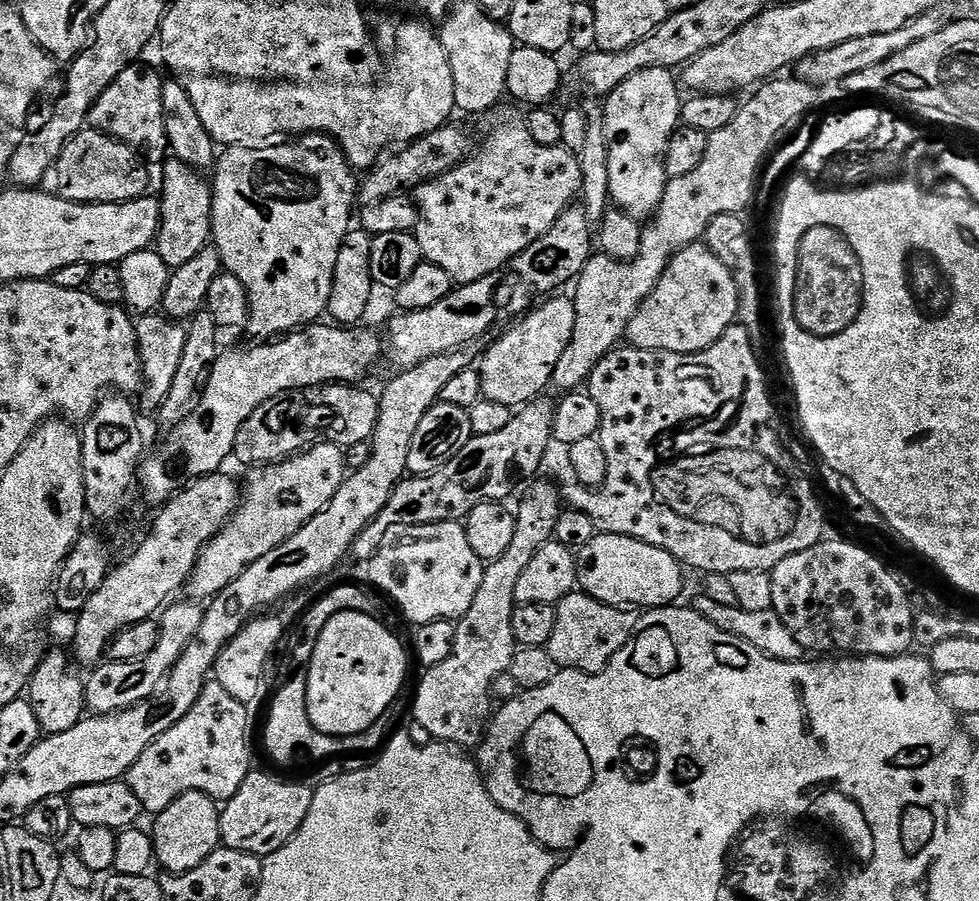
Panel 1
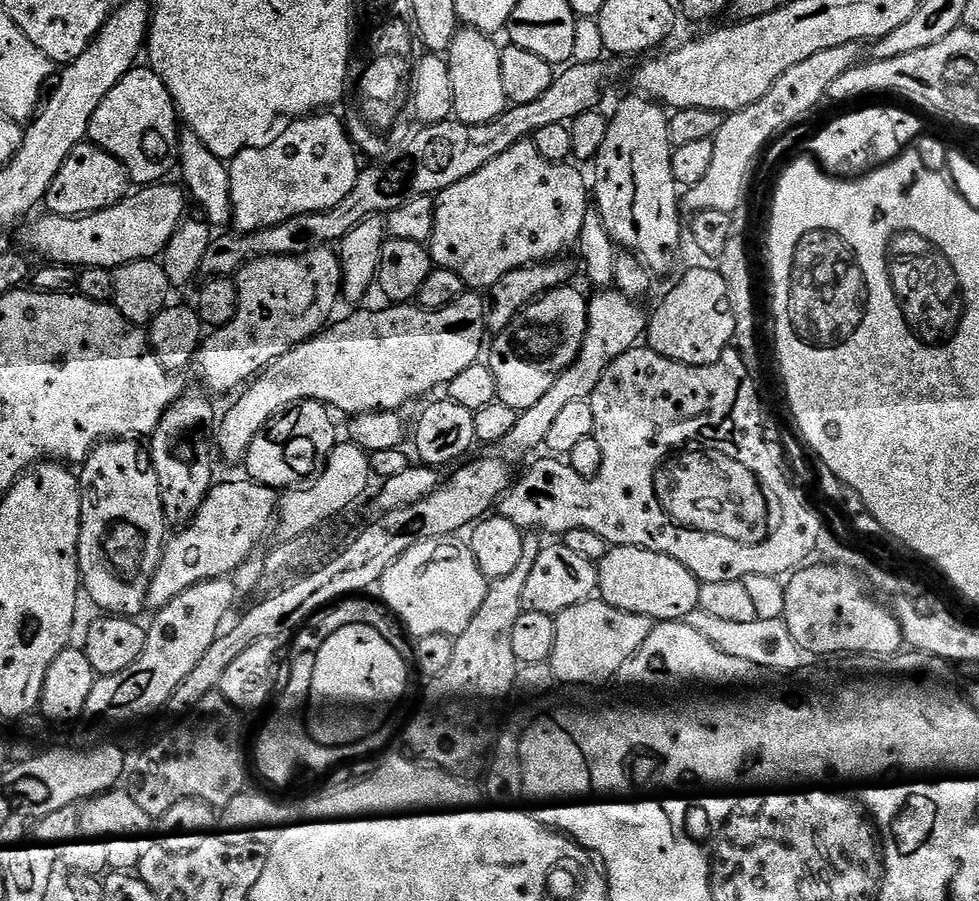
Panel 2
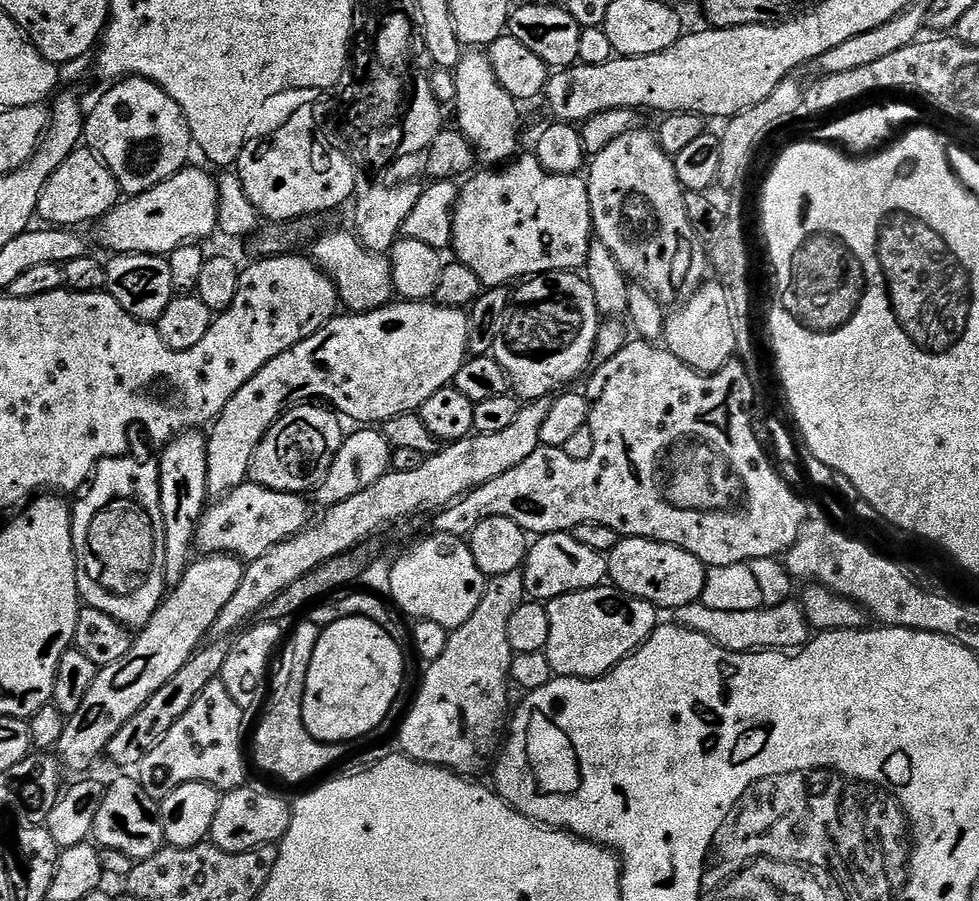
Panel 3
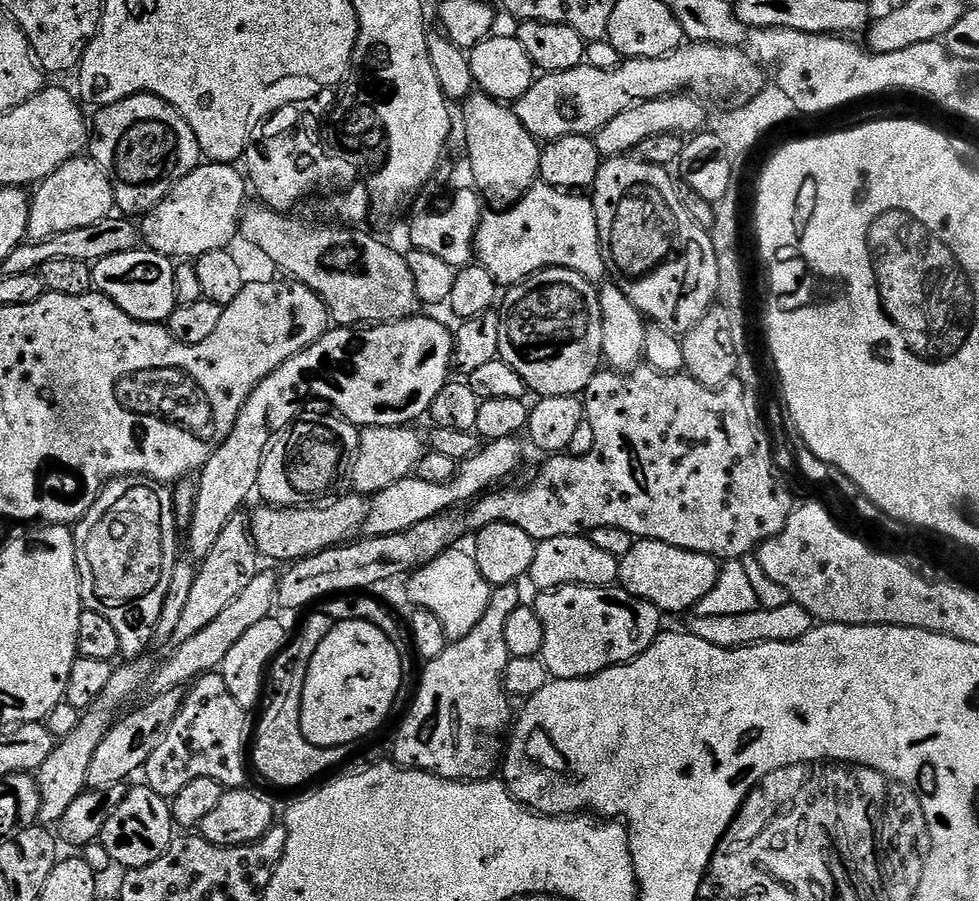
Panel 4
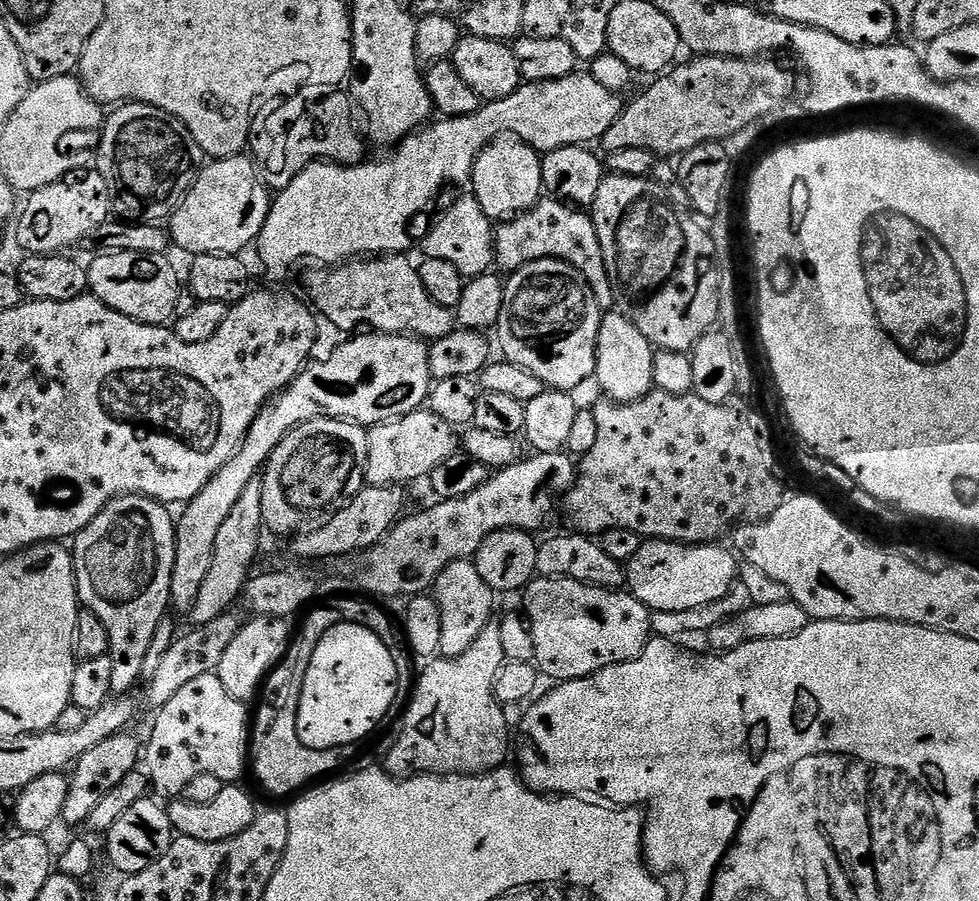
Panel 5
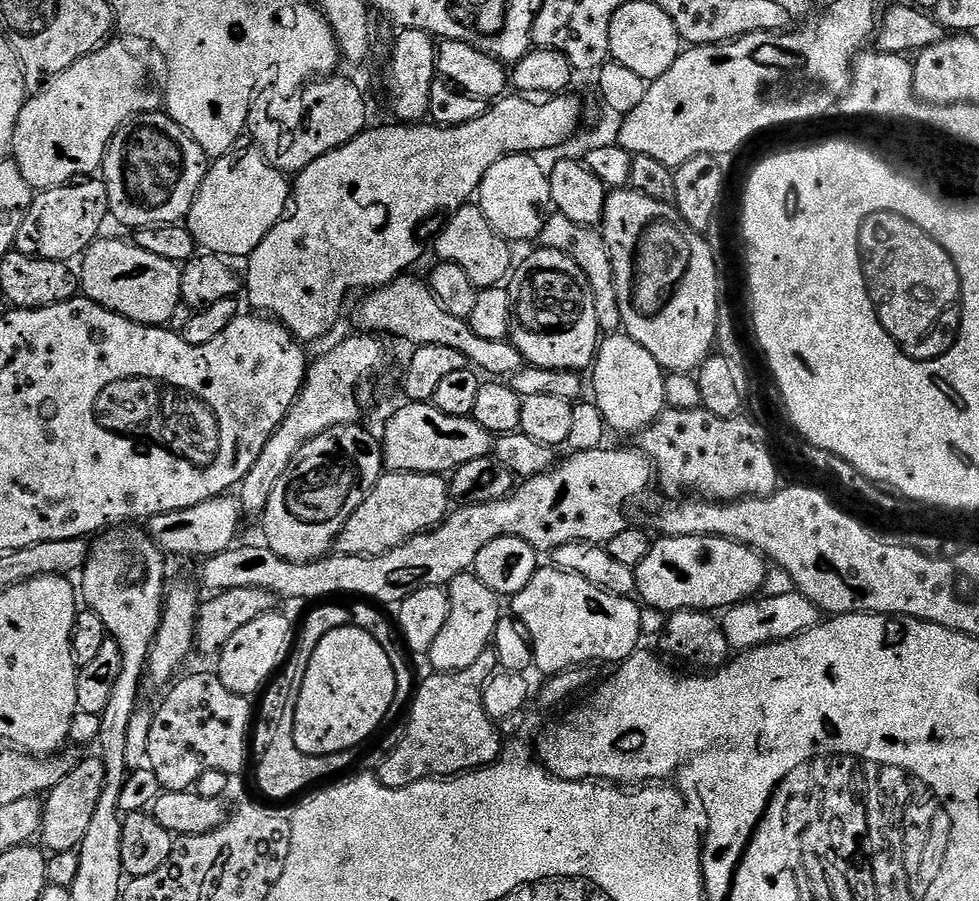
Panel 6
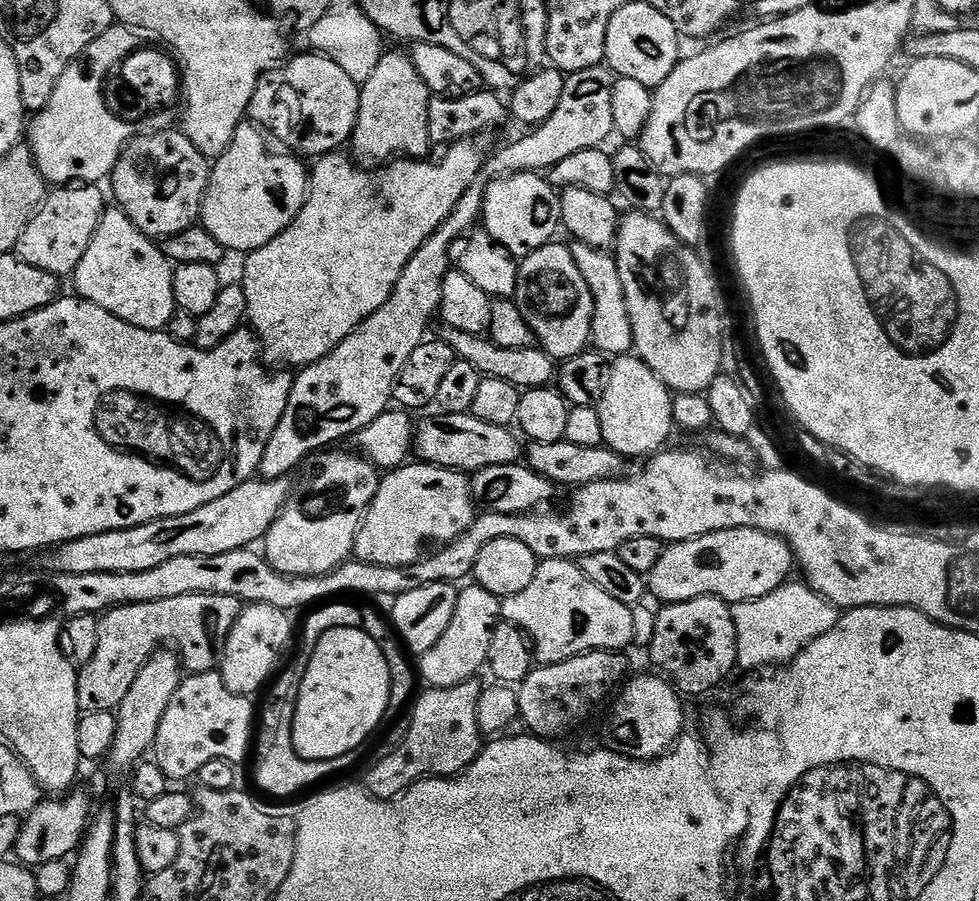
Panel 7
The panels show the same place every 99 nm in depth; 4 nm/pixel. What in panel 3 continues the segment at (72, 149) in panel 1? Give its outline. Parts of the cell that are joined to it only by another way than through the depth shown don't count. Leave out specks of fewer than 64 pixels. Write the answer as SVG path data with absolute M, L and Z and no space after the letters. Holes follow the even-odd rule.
M81 146L50 174L42 194L38 198L36 211L39 219L48 226L80 226L76 224L88 224L99 222L121 203L122 193L114 174L95 152Z

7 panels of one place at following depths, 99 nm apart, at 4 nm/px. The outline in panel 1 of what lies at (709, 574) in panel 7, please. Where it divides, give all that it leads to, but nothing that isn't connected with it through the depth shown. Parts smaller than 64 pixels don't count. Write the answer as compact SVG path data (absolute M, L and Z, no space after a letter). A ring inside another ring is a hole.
M597 534L578 552L579 587L593 600L613 606L637 604L643 610L655 610L679 601L676 599L684 588L684 576L680 571L680 561L666 550L629 536Z

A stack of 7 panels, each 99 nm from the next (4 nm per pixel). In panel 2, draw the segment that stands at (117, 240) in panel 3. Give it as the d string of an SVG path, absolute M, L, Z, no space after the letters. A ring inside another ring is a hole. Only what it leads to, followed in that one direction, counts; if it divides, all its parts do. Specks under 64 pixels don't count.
M157 182L133 191L114 206L90 212L83 216L53 216L43 214L28 228L29 244L42 255L57 264L70 264L84 268L111 268L113 270L135 260L150 260L159 257L170 238L180 228L185 219L184 198L186 192L179 183Z

